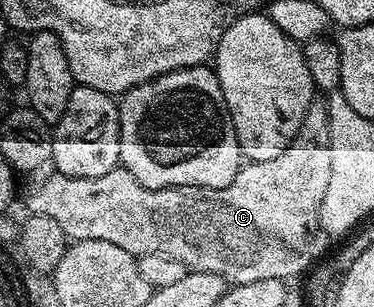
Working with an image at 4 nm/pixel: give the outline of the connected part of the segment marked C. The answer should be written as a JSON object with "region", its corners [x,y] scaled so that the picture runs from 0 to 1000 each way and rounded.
{"region":[[[837,332],[805,397],[805,423],[773,463],[773,476],[741,515],[719,528],[660,528],[642,544],[634,580],[599,612],[540,612],[537,606],[463,606],[460,612],[390,612],[345,567],[345,554],[326,541],[291,554],[291,567],[270,567],[270,580],[195,580],[193,573],[163,573],[134,567],[83,629],[72,638],[72,691],[86,704],[128,704],[144,710],[163,733],[163,749],[174,749],[182,785],[198,788],[227,779],[259,779],[262,785],[302,788],[310,801],[324,801],[326,814],[364,840],[388,827],[430,827],[484,853],[503,879],[513,886],[556,886],[580,893],[602,906],[610,928],[671,922],[706,915],[709,909],[746,909],[759,919],[775,915],[775,899],[786,886],[799,886],[807,873],[816,879],[834,870],[832,853],[832,739],[840,746],[853,726],[853,687],[858,658],[869,645],[869,616],[880,606],[880,567],[890,567],[890,489],[882,482],[885,423],[882,371],[872,336]]]}

